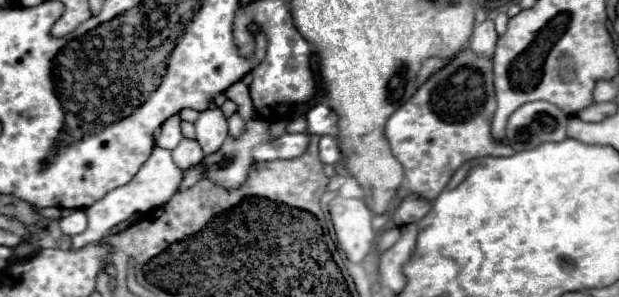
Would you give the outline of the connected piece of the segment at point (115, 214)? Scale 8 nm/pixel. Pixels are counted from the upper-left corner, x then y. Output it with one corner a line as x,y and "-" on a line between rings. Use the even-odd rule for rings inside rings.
154,147
150,159
142,165
142,169
138,171
138,175
128,185
122,185
122,187
114,189
104,199
96,201
92,207
86,209
88,229
84,233
72,237
72,249
80,249
80,247
84,247
88,243
100,241
102,237
106,237
106,233
112,227
116,227
122,221
128,221
134,213
148,213
152,209
158,209
160,205
164,205
176,193
176,189
178,189
178,185
182,181
182,175
184,175
184,171
176,169
176,165
174,165
168,149

